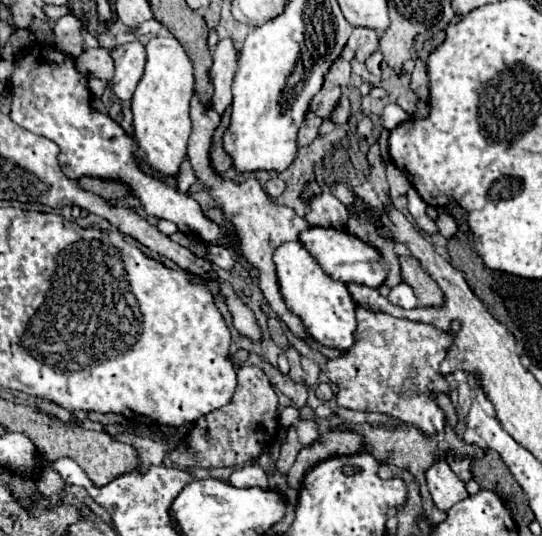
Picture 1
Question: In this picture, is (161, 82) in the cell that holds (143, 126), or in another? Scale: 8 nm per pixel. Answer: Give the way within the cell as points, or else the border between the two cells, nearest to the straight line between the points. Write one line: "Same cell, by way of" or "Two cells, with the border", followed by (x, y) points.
Same cell, by way of (146, 121)

